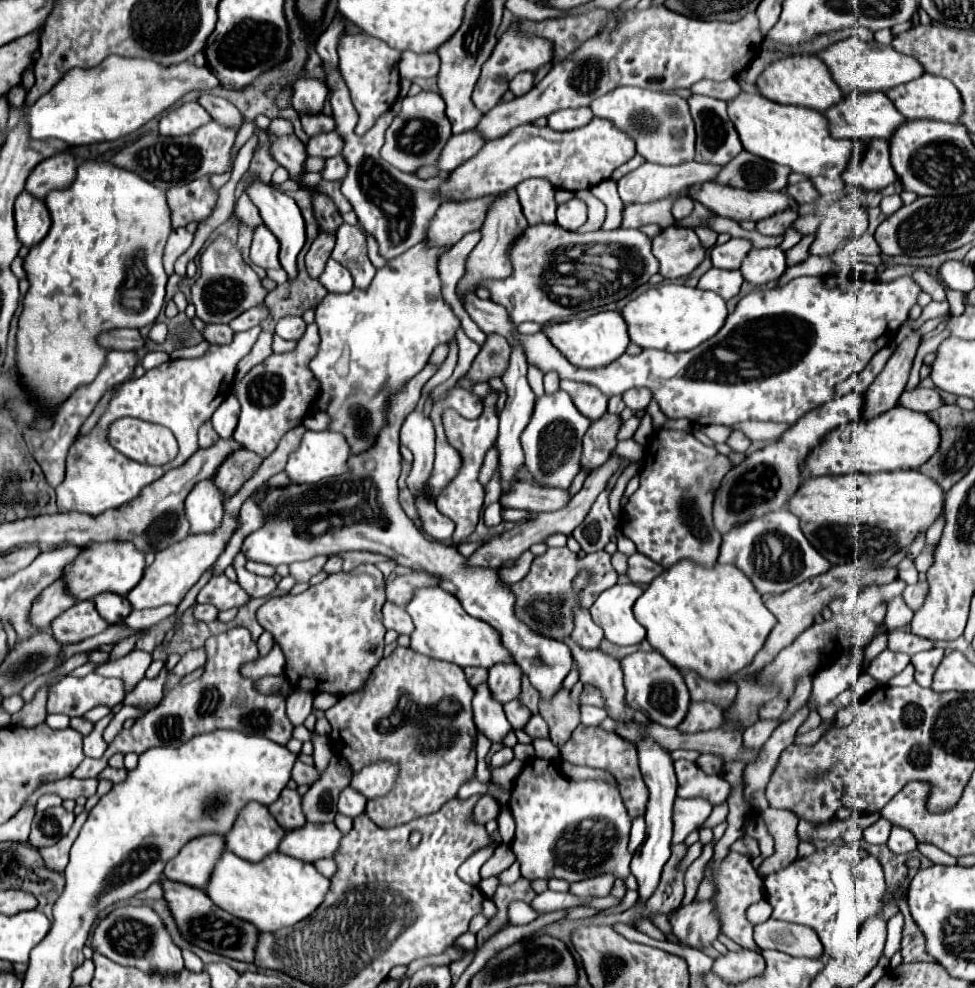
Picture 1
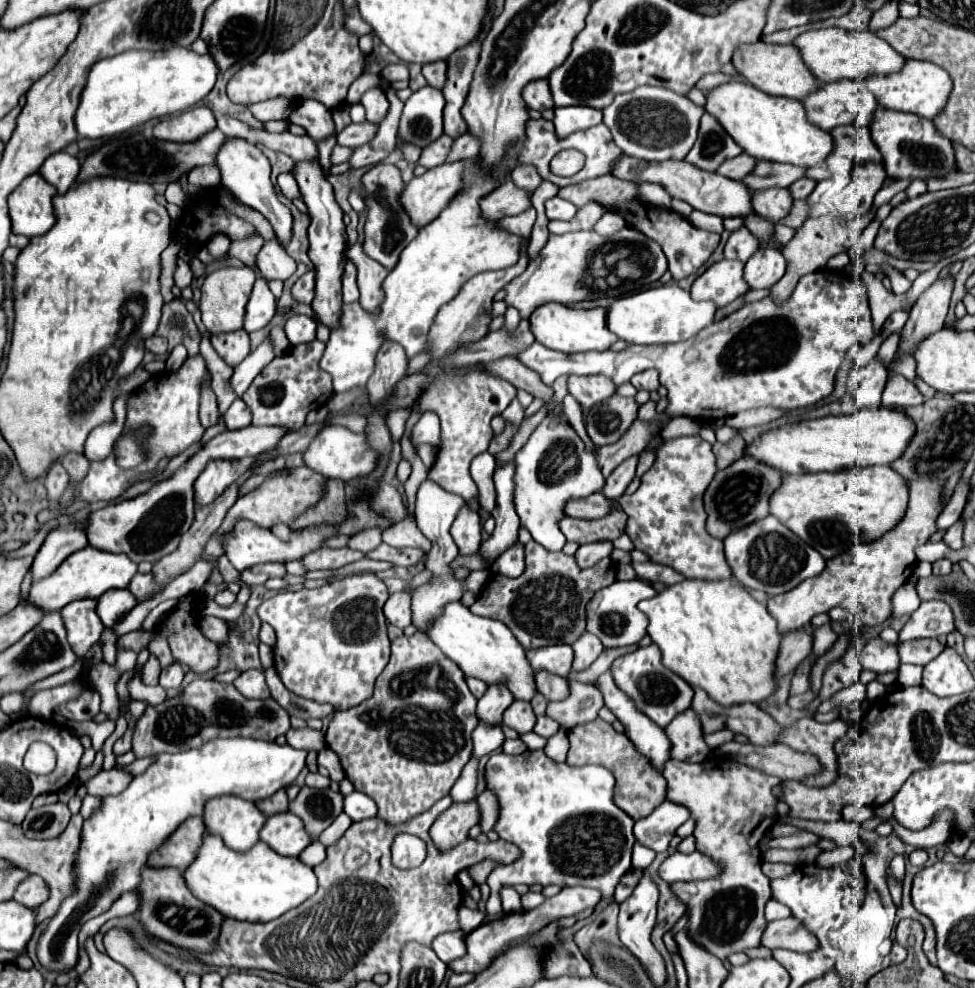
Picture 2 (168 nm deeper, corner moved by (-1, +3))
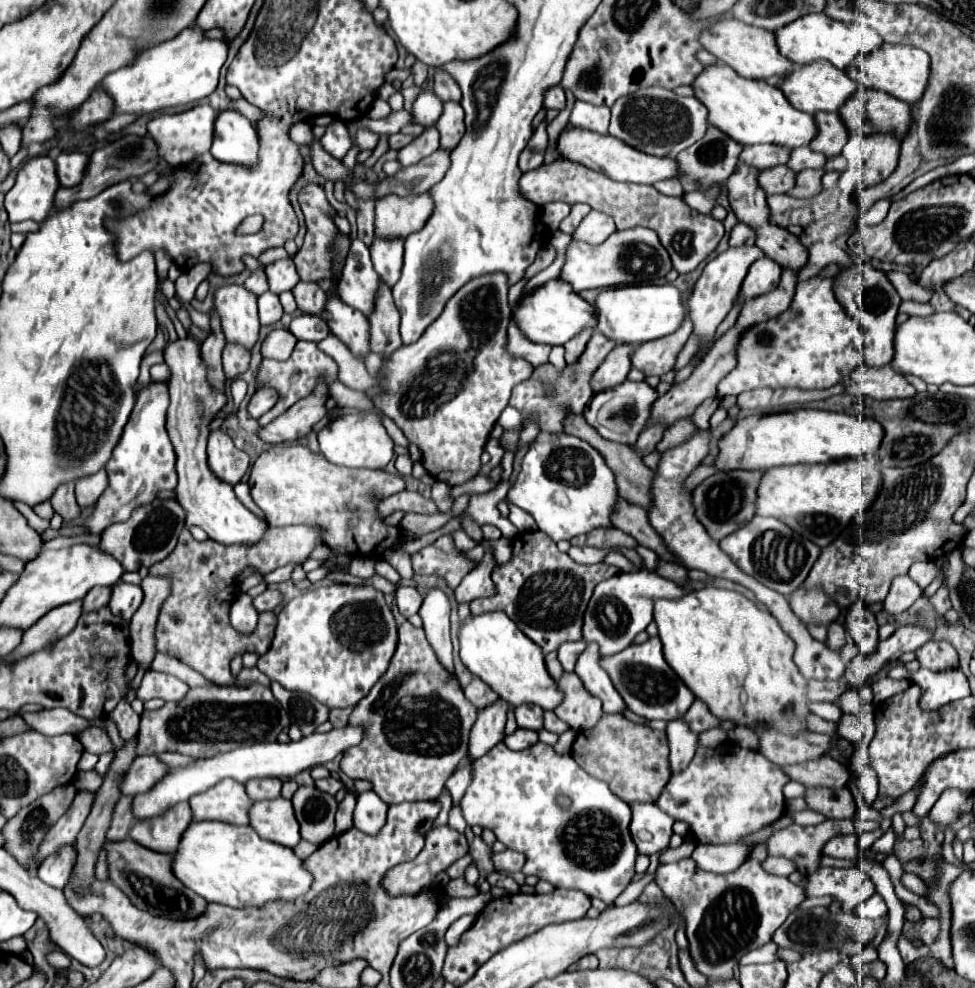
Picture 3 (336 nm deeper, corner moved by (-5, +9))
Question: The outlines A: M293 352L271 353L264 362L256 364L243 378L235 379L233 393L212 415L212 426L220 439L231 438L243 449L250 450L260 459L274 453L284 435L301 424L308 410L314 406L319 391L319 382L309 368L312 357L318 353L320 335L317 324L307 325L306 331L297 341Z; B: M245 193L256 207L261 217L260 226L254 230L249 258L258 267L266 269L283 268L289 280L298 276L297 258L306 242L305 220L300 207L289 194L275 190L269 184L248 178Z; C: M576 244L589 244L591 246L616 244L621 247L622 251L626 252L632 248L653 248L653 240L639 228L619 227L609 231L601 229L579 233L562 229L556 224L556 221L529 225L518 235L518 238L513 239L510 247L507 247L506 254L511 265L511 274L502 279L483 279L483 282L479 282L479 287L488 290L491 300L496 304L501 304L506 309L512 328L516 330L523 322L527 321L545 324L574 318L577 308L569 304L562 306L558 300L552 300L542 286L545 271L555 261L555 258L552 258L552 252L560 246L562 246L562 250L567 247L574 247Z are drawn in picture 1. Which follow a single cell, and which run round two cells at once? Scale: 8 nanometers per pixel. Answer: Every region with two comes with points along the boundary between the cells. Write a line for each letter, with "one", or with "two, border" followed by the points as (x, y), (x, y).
A: two, border (232, 393), (240, 409), (231, 436)
B: two, border (261, 222), (278, 240), (278, 260), (281, 266)
C: one

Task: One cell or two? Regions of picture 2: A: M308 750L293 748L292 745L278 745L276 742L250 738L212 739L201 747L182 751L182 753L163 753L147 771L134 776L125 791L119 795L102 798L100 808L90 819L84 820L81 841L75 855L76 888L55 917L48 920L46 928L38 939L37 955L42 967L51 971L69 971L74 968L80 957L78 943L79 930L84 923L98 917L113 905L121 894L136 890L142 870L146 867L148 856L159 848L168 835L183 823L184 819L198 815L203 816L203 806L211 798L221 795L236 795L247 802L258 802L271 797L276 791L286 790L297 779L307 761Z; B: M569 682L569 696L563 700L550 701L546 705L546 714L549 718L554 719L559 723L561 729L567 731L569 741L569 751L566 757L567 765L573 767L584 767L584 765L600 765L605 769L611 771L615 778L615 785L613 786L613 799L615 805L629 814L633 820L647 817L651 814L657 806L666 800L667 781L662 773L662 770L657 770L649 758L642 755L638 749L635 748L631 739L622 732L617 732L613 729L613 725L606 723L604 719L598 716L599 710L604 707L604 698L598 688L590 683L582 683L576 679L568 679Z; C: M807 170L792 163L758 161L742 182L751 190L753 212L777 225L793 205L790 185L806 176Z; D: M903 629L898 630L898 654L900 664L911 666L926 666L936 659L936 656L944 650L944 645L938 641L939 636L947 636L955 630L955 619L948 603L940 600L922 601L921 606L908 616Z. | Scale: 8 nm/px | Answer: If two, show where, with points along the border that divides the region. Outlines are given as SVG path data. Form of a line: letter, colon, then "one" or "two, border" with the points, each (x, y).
A: one
B: two, border (597, 715), (592, 720), (573, 726), (567, 731)
C: two, border (788, 188), (770, 187), (751, 190)
D: two, border (936, 638), (914, 638), (898, 644)

